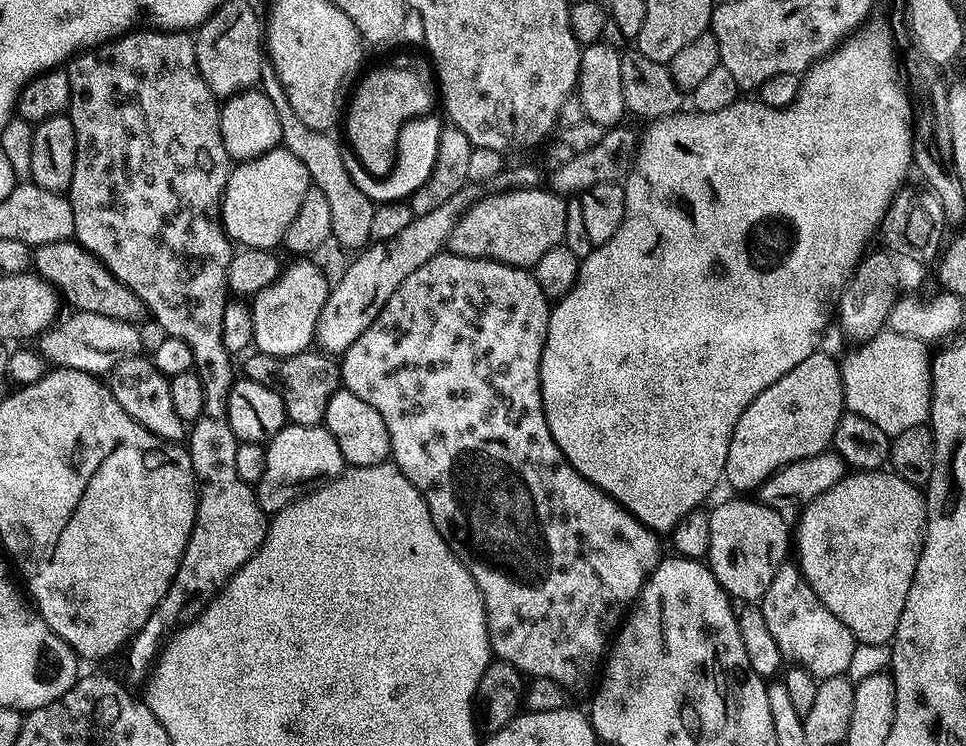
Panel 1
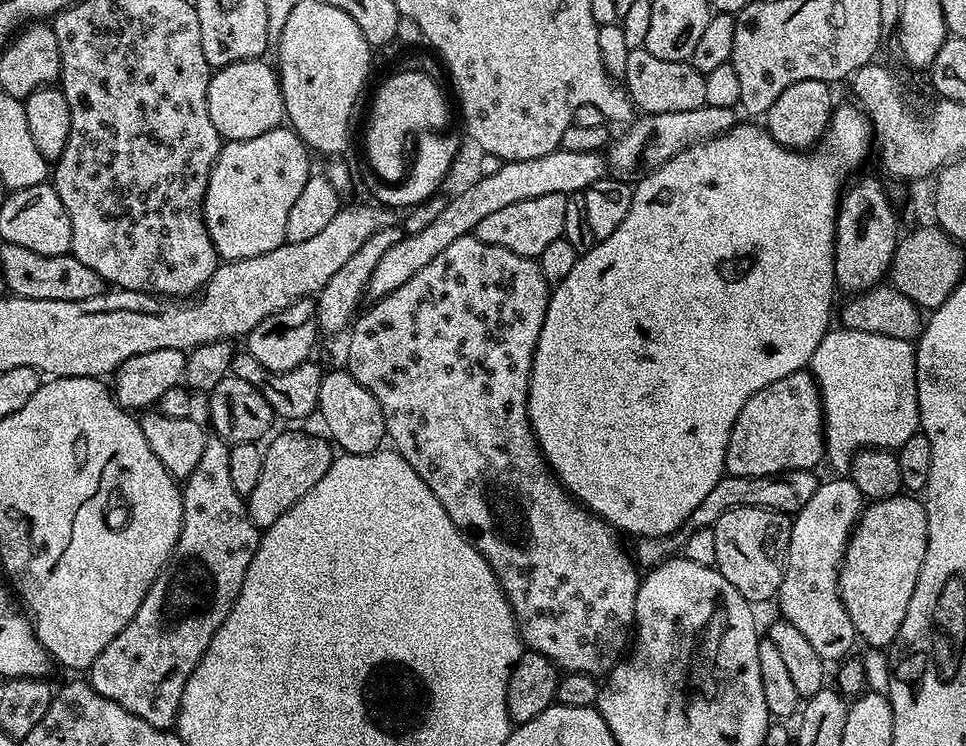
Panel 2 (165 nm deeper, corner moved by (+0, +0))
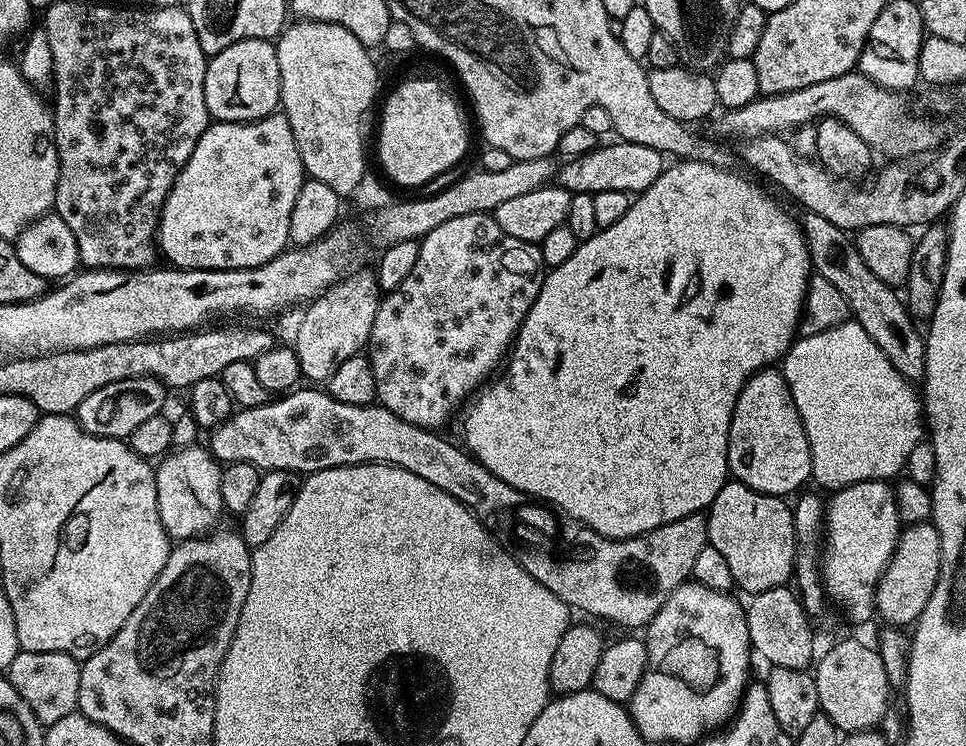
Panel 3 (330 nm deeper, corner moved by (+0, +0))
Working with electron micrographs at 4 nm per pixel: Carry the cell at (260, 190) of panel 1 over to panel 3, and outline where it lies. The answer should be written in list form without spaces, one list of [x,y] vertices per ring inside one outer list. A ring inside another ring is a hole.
[[[283,114],[251,120],[249,124],[209,123],[160,212],[159,251],[168,258],[169,265],[181,270],[201,268],[211,272],[236,272],[239,268],[262,266],[289,247],[290,213],[305,179],[294,130]]]

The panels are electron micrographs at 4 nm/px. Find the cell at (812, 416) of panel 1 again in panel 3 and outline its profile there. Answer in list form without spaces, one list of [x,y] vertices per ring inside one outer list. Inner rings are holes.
[[[769,366],[755,372],[738,394],[730,422],[728,471],[741,484],[781,498],[787,497],[787,492],[799,493],[799,488],[812,480],[810,442],[779,367]]]

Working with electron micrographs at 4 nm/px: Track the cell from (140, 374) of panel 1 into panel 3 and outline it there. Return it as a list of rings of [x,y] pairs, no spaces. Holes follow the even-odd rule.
[[[200,447],[176,448],[155,465],[158,514],[169,537],[176,542],[190,540],[215,529],[216,519],[224,512],[220,493],[221,461],[207,447]]]

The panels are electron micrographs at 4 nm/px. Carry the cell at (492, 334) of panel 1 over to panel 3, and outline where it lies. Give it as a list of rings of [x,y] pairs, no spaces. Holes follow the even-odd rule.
[[[486,212],[462,214],[462,218],[450,218],[450,222],[442,222],[442,226],[436,226],[430,234],[424,236],[424,239],[420,241],[418,262],[414,262],[414,270],[410,270],[410,274],[406,276],[406,282],[398,285],[393,292],[387,293],[378,306],[378,314],[374,318],[370,341],[370,359],[376,379],[377,401],[386,410],[398,414],[398,418],[416,424],[419,428],[443,429],[443,424],[455,414],[456,407],[472,391],[475,393],[493,375],[491,372],[496,367],[499,369],[502,361],[509,355],[516,333],[520,331],[530,306],[534,306],[534,298],[538,298],[538,290],[544,285],[545,275],[546,265],[540,253],[539,244],[531,244],[522,238],[510,238],[510,234],[506,234],[506,230],[502,230],[502,226],[498,226],[495,215]]]

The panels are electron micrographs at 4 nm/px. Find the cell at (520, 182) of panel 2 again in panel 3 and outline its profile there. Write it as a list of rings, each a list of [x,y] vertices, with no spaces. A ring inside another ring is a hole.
[[[615,142],[597,146],[590,154],[578,156],[567,161],[564,169],[559,169],[559,187],[569,192],[601,192],[602,190],[622,190],[629,194],[639,194],[664,173],[666,156],[650,146],[638,146],[627,142]]]

